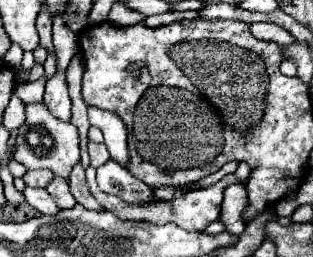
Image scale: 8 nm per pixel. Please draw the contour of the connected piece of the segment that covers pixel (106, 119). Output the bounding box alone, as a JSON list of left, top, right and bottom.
[88,106,128,168]

